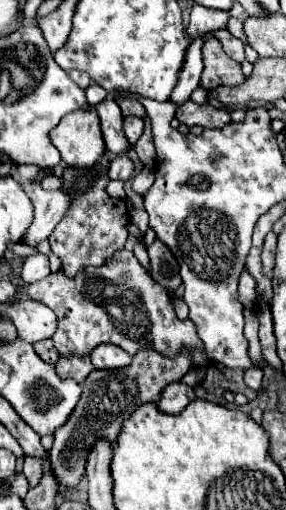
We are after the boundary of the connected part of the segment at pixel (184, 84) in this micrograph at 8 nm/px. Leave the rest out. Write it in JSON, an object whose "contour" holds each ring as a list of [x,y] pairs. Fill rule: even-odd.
{"contour":[[[195,37],[187,47],[185,61],[183,61],[183,67],[179,71],[179,77],[177,77],[177,85],[173,87],[173,91],[169,95],[169,101],[177,107],[183,105],[199,85],[199,77],[203,71],[203,61],[201,61],[203,43],[205,43],[203,37]]]}

